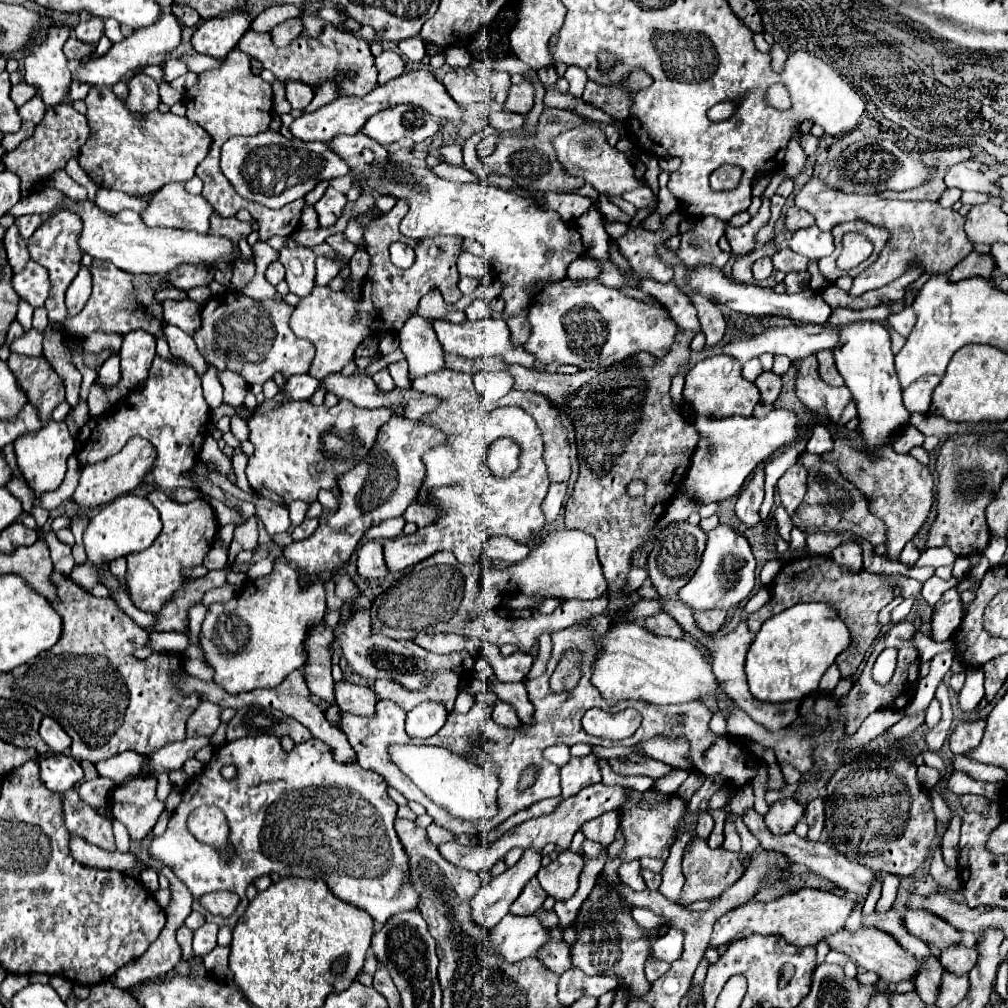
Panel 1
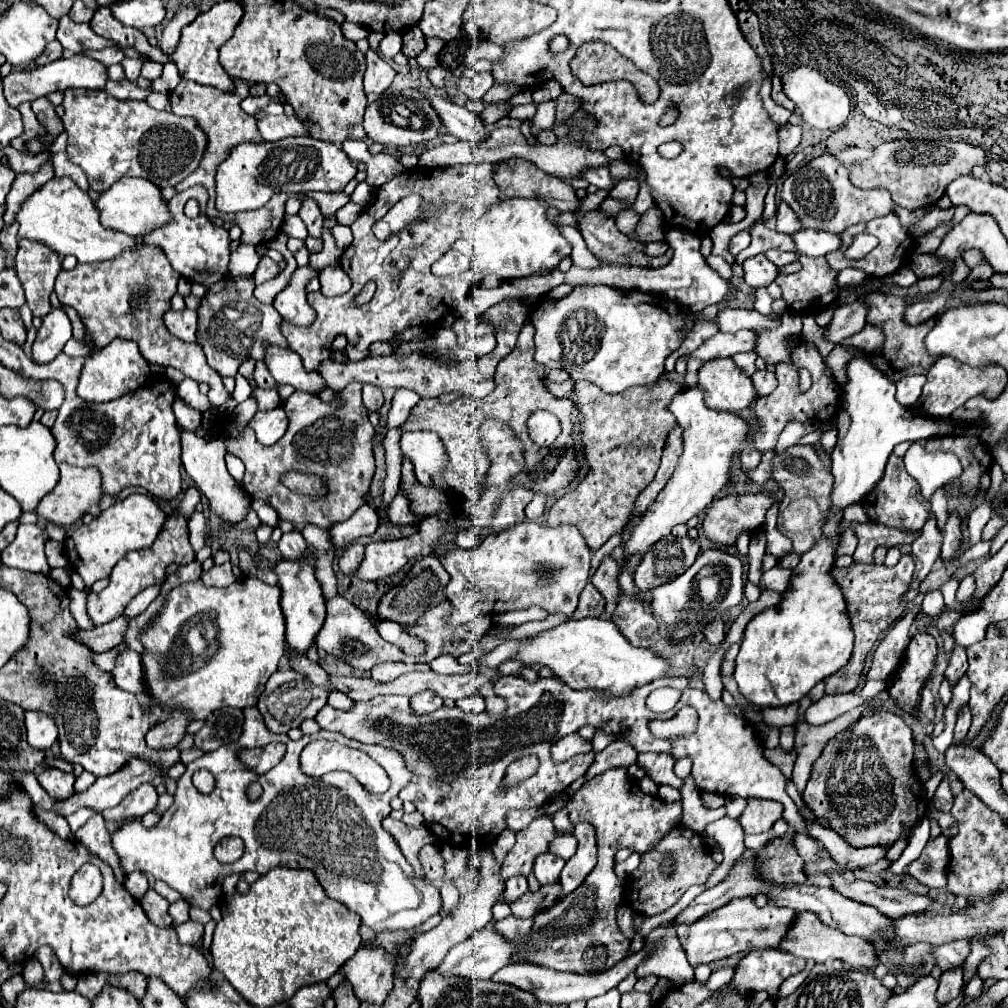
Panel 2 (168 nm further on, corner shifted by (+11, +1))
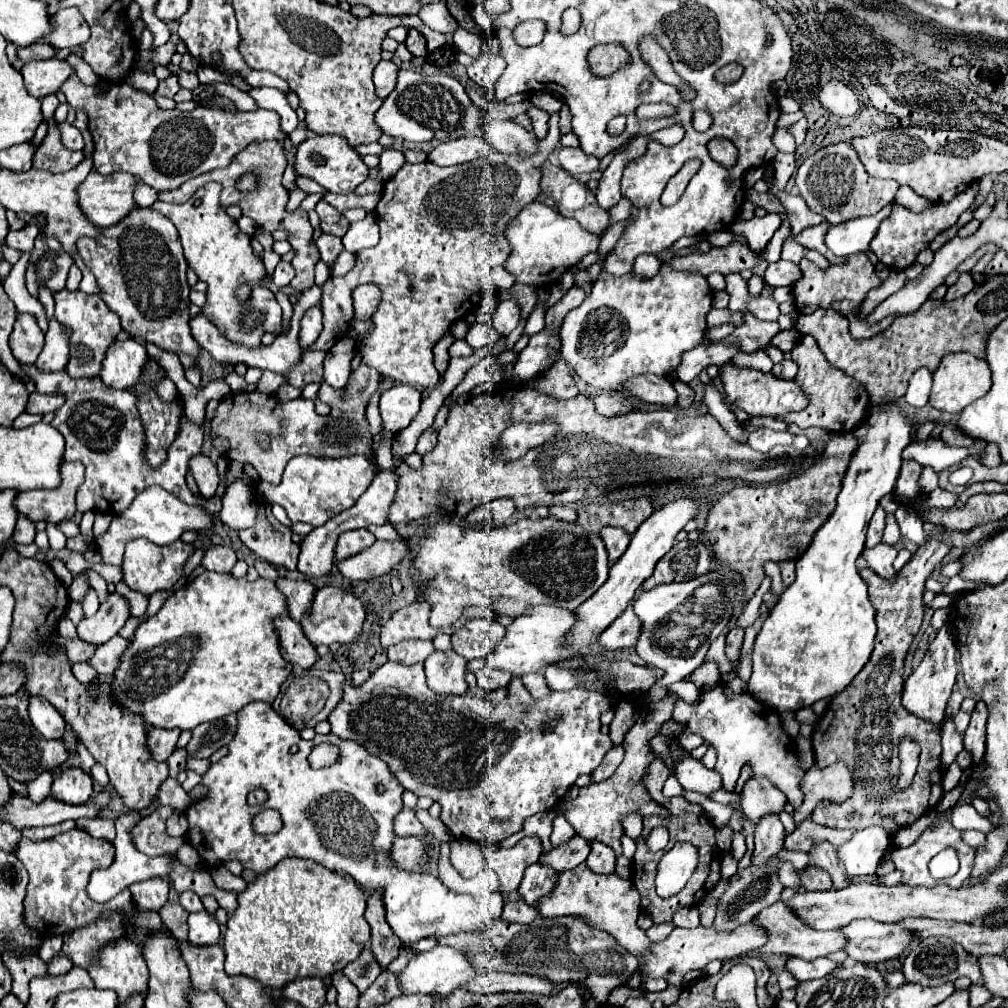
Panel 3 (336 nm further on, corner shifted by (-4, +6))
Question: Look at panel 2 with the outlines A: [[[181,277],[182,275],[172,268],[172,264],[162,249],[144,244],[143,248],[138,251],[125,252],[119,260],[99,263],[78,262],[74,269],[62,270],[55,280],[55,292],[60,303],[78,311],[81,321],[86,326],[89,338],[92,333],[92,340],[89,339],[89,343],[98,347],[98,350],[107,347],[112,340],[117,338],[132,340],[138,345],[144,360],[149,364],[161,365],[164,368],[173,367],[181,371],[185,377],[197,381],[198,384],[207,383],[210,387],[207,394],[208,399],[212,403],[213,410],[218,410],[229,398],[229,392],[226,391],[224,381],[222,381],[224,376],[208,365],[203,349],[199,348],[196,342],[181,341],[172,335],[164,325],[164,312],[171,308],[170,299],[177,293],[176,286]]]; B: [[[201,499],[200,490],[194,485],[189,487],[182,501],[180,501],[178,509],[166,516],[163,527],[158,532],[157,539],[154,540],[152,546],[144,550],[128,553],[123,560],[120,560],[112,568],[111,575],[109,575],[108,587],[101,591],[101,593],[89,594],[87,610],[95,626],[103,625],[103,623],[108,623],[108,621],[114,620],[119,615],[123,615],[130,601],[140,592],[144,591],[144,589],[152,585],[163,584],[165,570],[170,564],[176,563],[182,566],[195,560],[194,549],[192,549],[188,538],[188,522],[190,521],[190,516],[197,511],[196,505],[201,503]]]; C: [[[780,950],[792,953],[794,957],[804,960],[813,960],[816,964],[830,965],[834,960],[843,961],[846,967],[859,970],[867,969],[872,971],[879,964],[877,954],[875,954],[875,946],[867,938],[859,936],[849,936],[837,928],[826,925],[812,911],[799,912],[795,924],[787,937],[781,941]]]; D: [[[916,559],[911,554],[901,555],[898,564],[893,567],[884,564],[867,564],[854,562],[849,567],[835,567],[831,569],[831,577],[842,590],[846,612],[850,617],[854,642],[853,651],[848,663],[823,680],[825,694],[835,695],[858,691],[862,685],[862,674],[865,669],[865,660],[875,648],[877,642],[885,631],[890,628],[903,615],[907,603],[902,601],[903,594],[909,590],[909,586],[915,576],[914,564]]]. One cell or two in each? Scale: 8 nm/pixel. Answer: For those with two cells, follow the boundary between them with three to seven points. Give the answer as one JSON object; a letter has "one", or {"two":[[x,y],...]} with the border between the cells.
{"A":"one","B":"one","C":"one","D":"one"}

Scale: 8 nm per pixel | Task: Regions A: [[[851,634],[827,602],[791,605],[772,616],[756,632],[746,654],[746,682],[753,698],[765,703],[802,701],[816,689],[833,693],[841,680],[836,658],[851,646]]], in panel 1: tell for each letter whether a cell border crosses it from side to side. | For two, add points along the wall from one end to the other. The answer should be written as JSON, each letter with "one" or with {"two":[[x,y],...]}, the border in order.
{"A":{"two":[[835,663],[820,678],[819,688]]}}

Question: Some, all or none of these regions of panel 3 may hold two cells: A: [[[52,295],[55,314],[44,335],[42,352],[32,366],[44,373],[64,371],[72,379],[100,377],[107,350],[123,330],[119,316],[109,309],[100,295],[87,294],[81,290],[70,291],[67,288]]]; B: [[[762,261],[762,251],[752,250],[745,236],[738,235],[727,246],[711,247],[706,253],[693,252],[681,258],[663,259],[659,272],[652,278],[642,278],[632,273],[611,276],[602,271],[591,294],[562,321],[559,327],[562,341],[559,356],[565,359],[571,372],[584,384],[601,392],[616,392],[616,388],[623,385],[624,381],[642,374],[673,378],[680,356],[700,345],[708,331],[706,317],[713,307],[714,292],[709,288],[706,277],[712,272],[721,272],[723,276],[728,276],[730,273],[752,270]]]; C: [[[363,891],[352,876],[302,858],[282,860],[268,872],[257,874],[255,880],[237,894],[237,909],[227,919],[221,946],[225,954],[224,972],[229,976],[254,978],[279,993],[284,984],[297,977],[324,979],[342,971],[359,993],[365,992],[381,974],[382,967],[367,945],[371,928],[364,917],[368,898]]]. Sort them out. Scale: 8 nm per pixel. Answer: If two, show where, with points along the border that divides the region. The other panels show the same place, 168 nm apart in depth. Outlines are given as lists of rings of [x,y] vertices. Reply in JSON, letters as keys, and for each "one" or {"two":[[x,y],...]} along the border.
{"A":{"two":[[54,316],[67,333],[68,355],[64,370]]},"B":{"two":[[669,259],[669,263],[674,269],[698,271],[705,277]]},"C":{"two":[[367,945],[355,958],[341,970]]}}

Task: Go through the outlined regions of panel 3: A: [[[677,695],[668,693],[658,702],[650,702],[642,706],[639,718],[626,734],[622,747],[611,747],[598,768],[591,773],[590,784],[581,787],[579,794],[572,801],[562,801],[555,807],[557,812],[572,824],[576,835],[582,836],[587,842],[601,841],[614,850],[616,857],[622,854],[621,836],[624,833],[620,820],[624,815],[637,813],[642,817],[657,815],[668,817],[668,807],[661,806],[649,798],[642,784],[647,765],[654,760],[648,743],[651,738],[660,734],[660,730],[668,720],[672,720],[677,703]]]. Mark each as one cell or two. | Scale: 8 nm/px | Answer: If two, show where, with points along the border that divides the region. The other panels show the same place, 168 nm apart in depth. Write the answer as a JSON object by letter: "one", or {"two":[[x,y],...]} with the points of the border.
{"A":{"two":[[622,746],[623,756],[614,772],[605,779],[591,783]]}}

